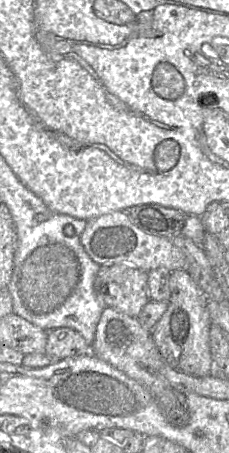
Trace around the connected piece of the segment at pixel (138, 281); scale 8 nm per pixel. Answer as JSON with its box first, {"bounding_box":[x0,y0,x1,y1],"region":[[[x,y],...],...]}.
{"bounding_box":[94,263,150,317],"region":[[[126,263],[101,266],[94,289],[106,306],[131,317],[138,317],[150,301],[148,272]]]}

